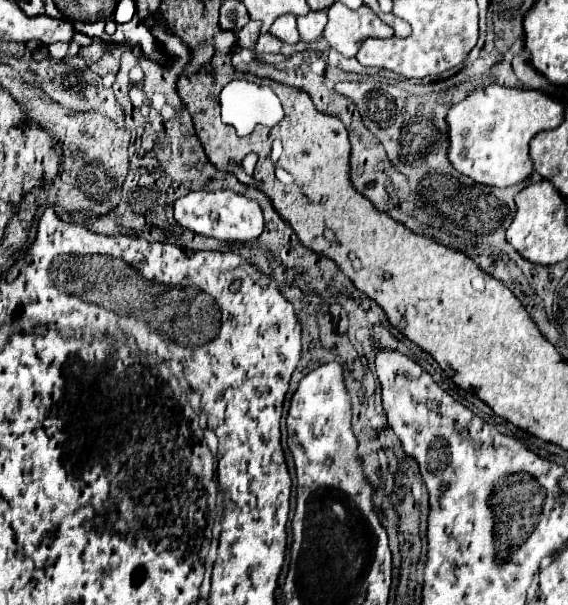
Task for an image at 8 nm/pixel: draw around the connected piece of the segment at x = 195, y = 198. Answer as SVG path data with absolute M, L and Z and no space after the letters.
M194 191L180 197L174 203L174 217L176 221L204 237L214 237L218 241L252 241L258 239L264 231L264 215L256 201L246 199L234 191Z

